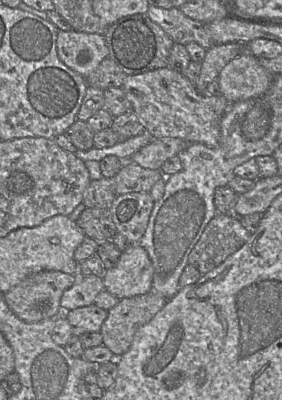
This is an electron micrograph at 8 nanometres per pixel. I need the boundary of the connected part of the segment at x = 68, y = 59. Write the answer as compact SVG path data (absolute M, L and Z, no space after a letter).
M58 31L58 58L70 69L86 78L108 57L104 35Z

